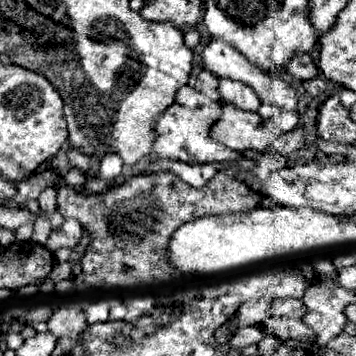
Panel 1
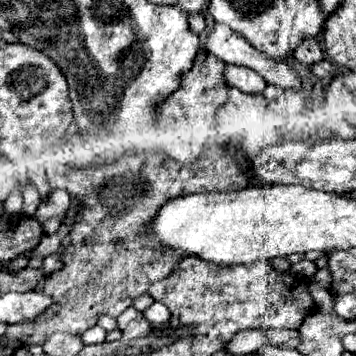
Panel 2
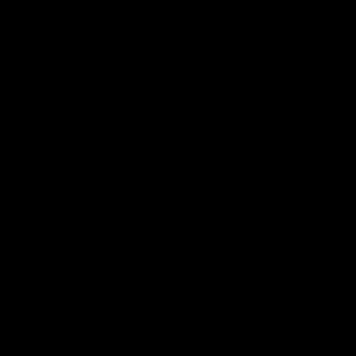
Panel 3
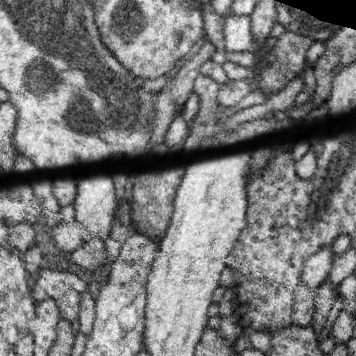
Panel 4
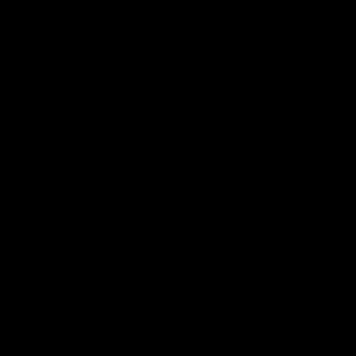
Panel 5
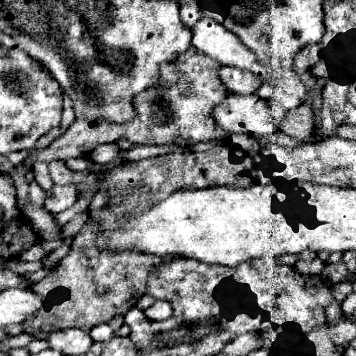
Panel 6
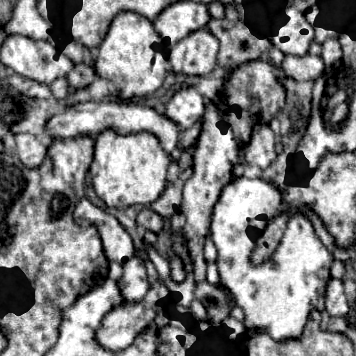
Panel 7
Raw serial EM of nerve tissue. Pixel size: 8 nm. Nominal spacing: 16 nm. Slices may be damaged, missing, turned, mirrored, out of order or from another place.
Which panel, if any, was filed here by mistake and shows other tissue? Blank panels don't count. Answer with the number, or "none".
7

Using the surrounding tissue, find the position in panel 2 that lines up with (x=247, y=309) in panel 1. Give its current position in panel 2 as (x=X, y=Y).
(x=244, y=338)

